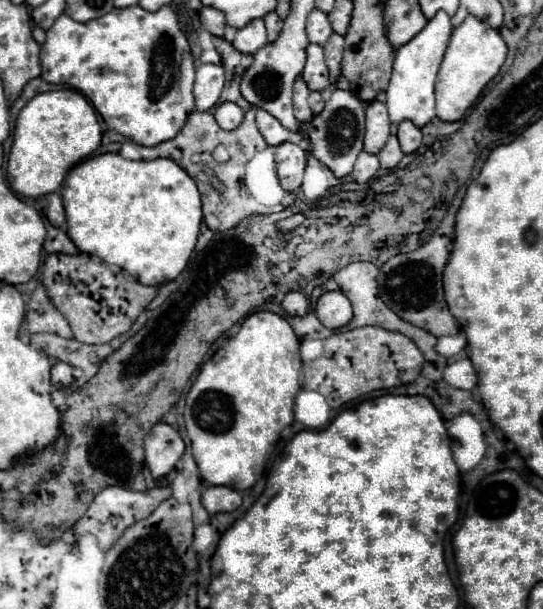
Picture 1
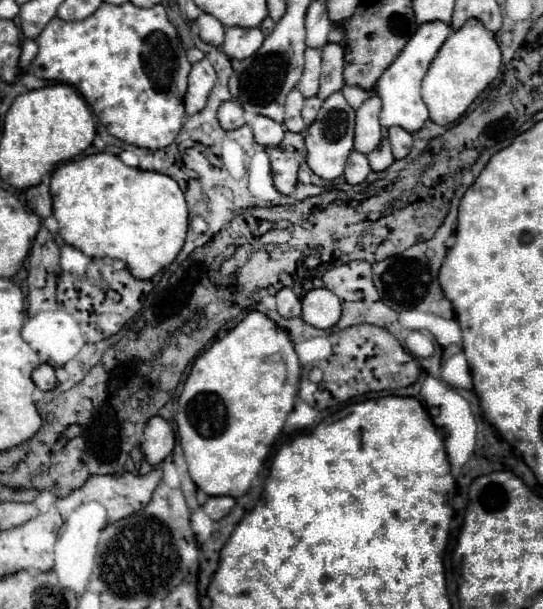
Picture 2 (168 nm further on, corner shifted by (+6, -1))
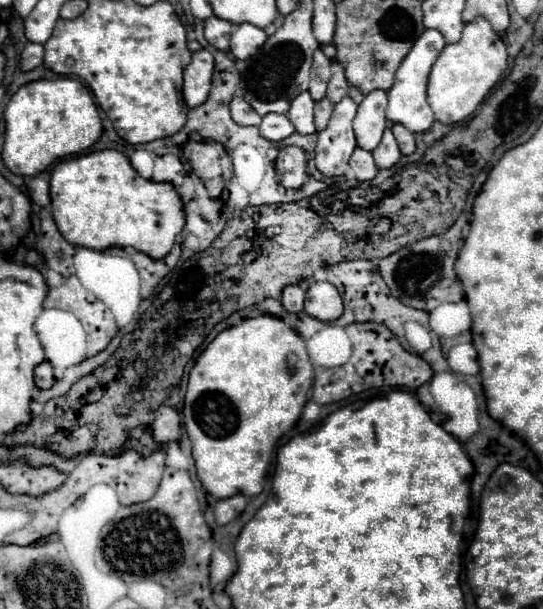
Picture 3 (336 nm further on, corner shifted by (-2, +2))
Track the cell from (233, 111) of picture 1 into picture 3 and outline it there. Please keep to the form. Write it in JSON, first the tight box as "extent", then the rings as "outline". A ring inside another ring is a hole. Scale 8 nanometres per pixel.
{"extent":[231,97,261,125],"outline":[[[235,97],[231,101],[231,117],[237,125],[259,125],[261,123],[261,115],[257,115],[255,109],[251,109],[251,105],[243,97]]]}

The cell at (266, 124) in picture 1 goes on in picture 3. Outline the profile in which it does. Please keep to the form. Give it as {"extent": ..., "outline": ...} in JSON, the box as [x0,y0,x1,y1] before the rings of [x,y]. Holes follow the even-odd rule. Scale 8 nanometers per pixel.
{"extent":[259,113,295,141],"outline":[[[267,113],[259,125],[259,131],[265,139],[269,141],[283,141],[287,139],[295,127],[291,125],[291,121],[287,119],[287,115],[279,115],[279,113]]]}

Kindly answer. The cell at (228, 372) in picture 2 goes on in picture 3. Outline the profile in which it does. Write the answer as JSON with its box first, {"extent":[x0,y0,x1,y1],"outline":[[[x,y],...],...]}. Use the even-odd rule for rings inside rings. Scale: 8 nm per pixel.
{"extent":[183,315,313,499],"outline":[[[257,315],[235,327],[221,331],[199,355],[189,373],[189,387],[183,405],[185,431],[193,445],[197,477],[215,499],[227,499],[235,493],[259,495],[275,443],[293,427],[309,397],[313,383],[313,365],[307,357],[305,341],[273,315]]]}

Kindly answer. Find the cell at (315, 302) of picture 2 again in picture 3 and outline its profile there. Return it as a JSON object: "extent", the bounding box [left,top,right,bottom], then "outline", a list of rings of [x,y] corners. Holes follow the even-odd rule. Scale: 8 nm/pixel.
{"extent":[305,283,343,323],"outline":[[[313,283],[305,297],[305,313],[331,323],[343,315],[343,299],[331,283]]]}

